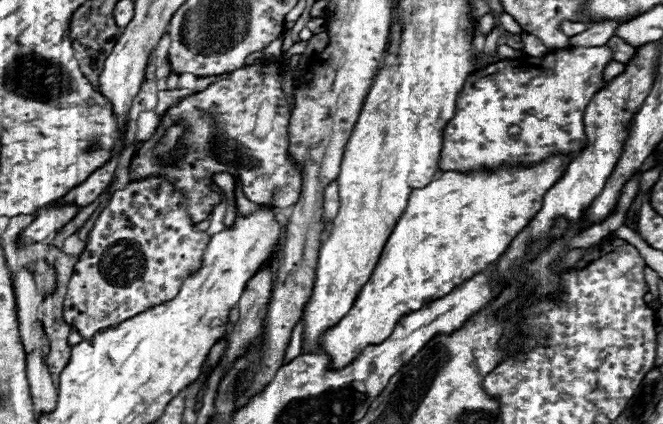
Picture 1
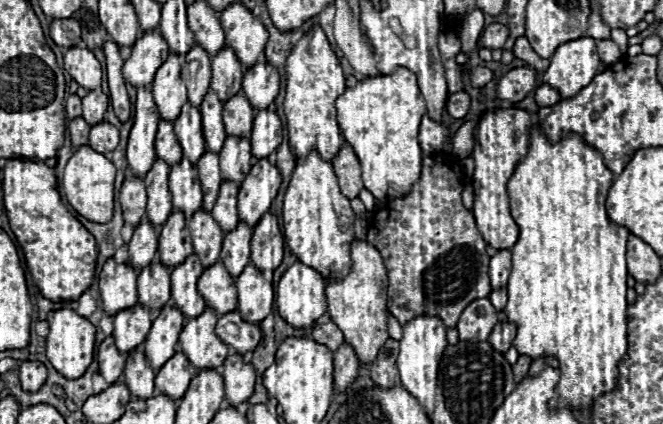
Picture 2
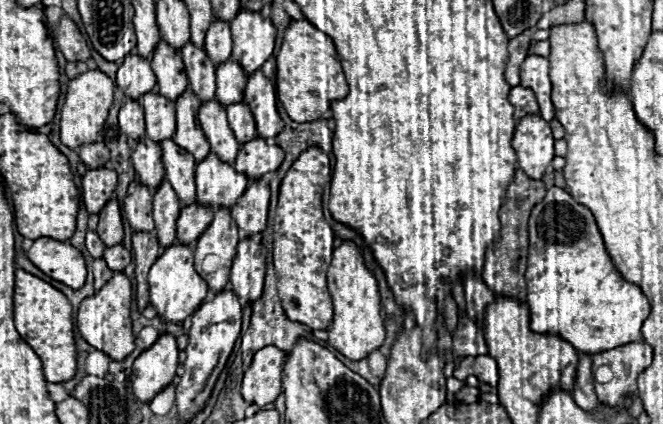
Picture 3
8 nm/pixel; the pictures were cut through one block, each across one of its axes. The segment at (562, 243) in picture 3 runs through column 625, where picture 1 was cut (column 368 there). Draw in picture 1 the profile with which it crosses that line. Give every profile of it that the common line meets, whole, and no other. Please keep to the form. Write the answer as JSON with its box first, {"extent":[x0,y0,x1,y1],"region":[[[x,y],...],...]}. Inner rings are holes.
{"extent":[320,156,568,370],"region":[[[552,156],[546,162],[530,168],[502,168],[496,174],[472,172],[466,176],[458,172],[444,172],[438,174],[438,178],[428,186],[414,190],[408,198],[406,210],[398,218],[390,238],[384,244],[370,280],[362,286],[350,312],[320,336],[320,350],[330,356],[328,368],[340,370],[352,364],[360,356],[364,346],[384,342],[384,338],[392,334],[396,322],[402,316],[408,316],[424,308],[428,302],[450,294],[456,286],[462,286],[466,280],[484,272],[492,262],[496,262],[510,246],[512,238],[520,230],[524,230],[528,222],[540,212],[546,190],[550,190],[564,172],[560,160],[568,162],[568,158],[564,156]]]}

